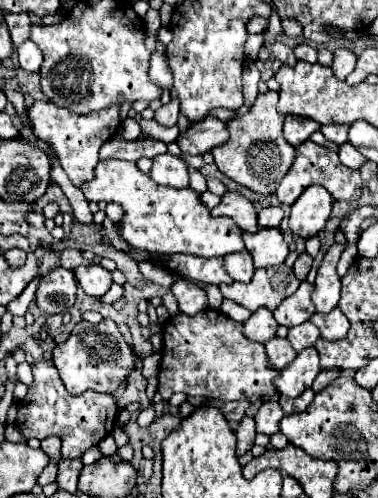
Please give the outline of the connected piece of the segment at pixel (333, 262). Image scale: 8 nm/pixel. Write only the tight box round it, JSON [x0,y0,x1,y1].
[312,243,344,313]

